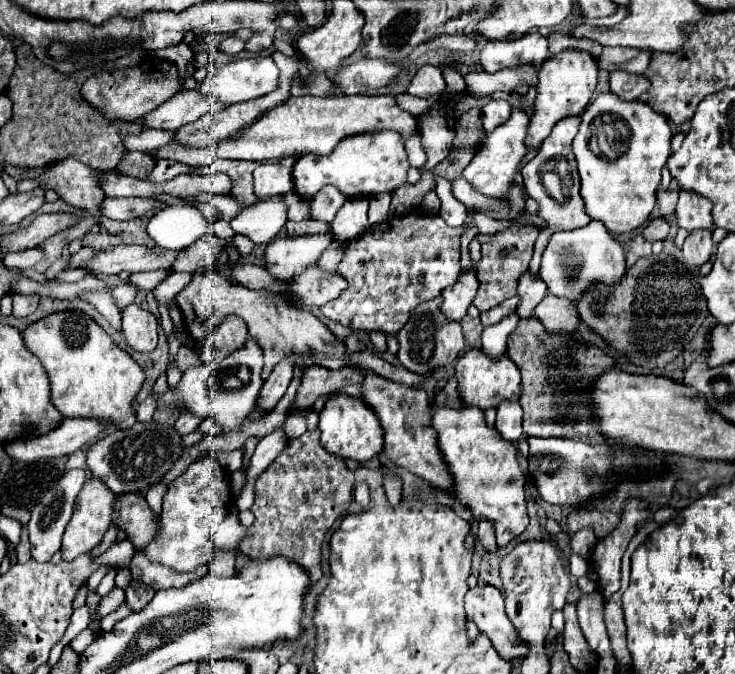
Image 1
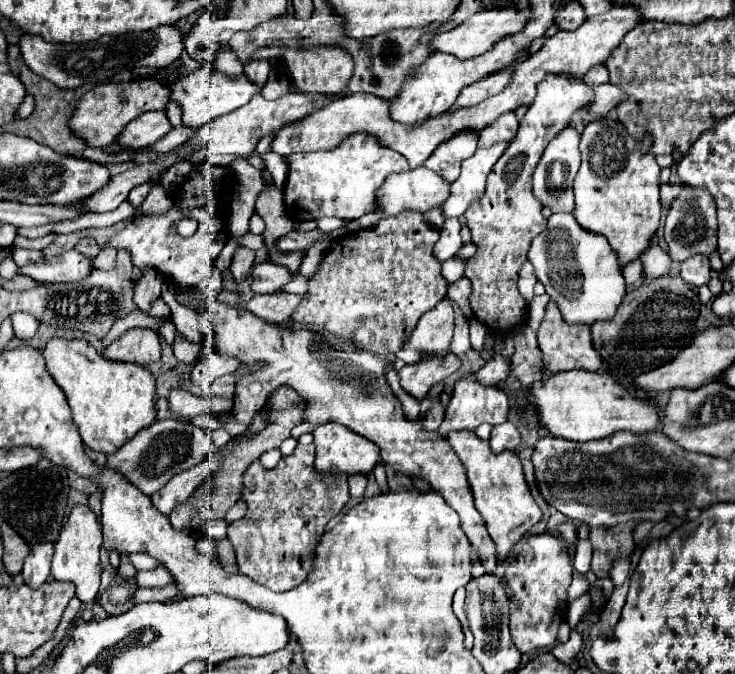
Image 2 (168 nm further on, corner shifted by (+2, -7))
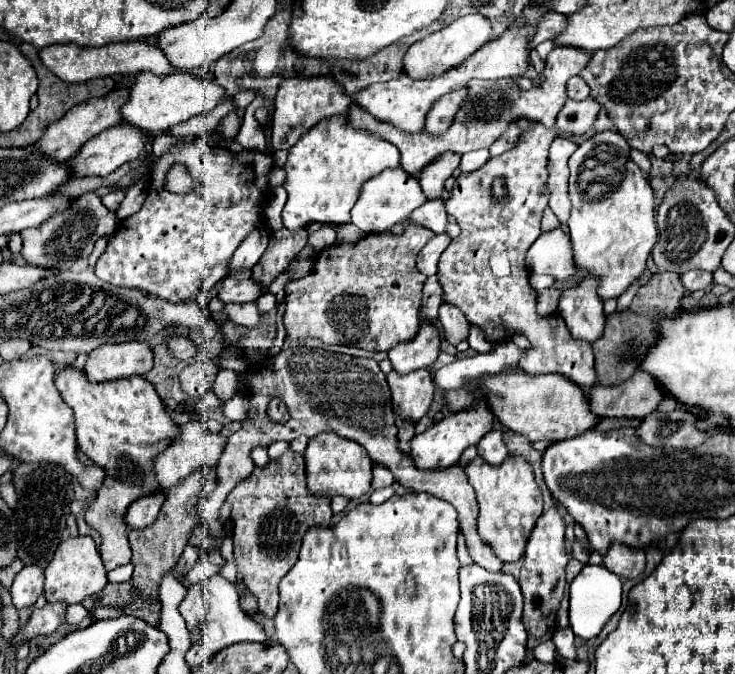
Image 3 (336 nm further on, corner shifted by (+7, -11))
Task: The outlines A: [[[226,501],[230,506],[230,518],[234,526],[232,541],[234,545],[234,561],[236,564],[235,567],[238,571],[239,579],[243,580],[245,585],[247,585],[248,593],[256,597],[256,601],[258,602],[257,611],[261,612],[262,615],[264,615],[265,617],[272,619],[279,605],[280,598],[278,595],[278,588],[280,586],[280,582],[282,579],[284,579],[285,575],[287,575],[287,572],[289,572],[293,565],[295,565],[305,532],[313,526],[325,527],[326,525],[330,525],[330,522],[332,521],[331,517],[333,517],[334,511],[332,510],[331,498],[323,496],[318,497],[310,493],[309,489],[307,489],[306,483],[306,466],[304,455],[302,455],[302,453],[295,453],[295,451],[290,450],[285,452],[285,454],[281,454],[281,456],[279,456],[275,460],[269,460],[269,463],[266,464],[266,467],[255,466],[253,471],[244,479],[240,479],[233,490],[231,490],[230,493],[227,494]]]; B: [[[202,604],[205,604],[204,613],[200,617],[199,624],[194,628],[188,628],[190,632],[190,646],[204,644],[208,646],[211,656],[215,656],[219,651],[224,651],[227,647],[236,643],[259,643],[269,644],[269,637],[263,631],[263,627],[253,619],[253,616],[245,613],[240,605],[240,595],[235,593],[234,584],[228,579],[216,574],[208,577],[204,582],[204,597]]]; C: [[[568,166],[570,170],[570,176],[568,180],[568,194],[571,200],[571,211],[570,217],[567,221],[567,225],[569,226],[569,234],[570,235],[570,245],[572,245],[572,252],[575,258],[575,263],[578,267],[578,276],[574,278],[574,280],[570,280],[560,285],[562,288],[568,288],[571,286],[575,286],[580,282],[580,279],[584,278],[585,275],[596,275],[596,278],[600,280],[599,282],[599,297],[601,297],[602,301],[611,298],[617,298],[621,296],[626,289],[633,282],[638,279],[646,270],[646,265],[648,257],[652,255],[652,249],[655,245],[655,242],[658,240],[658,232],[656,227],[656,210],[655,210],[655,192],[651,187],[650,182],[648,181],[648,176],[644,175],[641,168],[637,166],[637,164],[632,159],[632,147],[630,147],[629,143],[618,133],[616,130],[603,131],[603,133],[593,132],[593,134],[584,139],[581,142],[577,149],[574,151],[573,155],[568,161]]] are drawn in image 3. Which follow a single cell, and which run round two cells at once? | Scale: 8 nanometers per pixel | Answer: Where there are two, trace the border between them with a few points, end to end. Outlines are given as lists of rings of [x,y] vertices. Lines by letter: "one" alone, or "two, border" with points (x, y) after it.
A: one
B: one
C: one

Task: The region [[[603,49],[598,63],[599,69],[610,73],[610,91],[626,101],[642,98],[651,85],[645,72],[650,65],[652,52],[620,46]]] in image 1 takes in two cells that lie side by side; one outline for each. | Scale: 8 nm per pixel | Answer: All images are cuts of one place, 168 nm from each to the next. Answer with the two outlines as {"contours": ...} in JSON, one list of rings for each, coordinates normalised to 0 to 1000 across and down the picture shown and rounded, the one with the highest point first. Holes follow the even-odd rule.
{"contours":[[[[822,70],[814,86],[815,102],[829,108],[850,104],[863,110],[875,110],[884,96],[887,77],[859,70]]],[[[850,104],[833,105],[829,110],[830,135],[844,147],[860,150],[873,145],[873,139],[884,132],[884,119],[875,110],[863,110]]]]}

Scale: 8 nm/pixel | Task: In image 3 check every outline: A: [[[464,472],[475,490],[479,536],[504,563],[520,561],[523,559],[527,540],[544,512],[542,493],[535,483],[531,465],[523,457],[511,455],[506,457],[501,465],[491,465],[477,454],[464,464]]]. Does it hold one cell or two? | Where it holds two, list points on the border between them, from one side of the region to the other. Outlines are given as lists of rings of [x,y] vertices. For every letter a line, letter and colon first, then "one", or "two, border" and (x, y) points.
A: one

